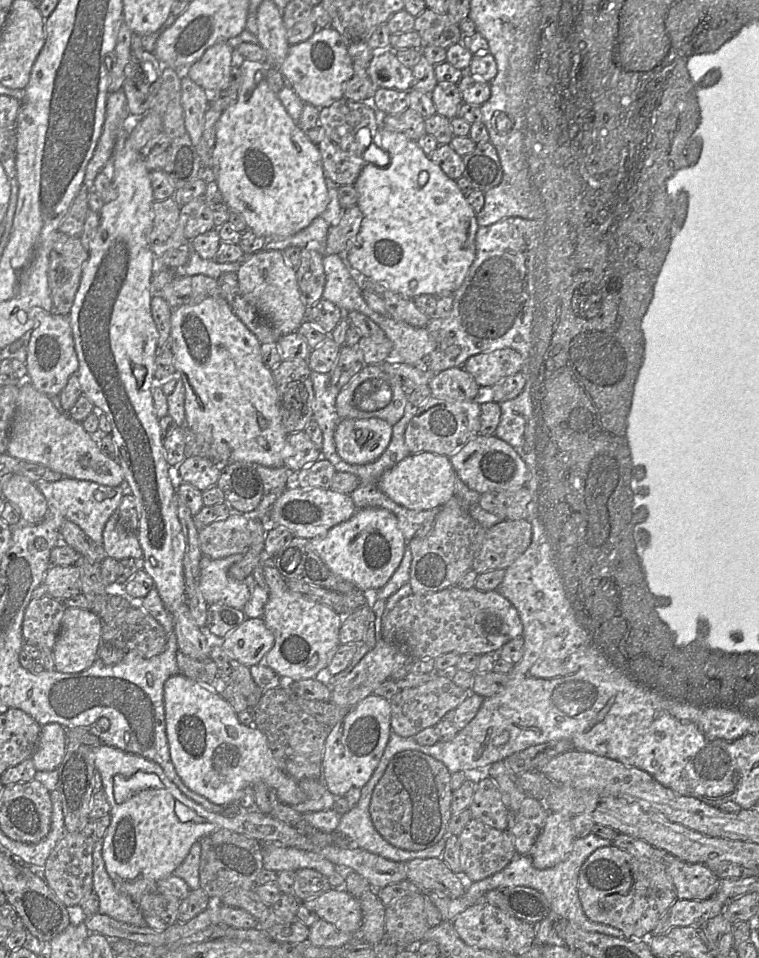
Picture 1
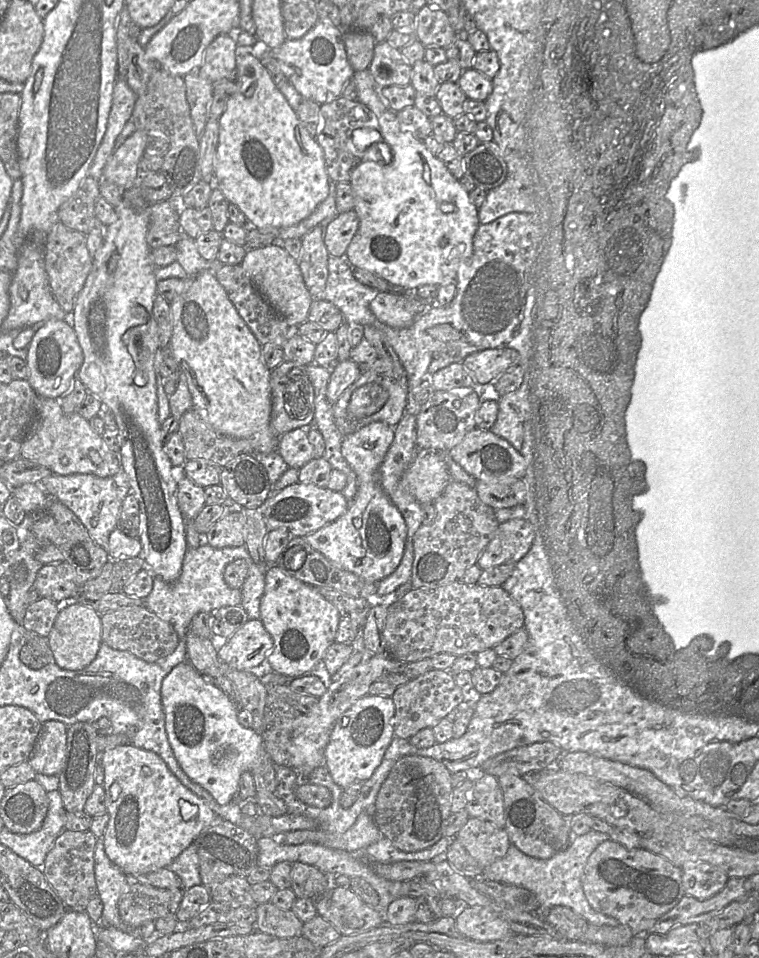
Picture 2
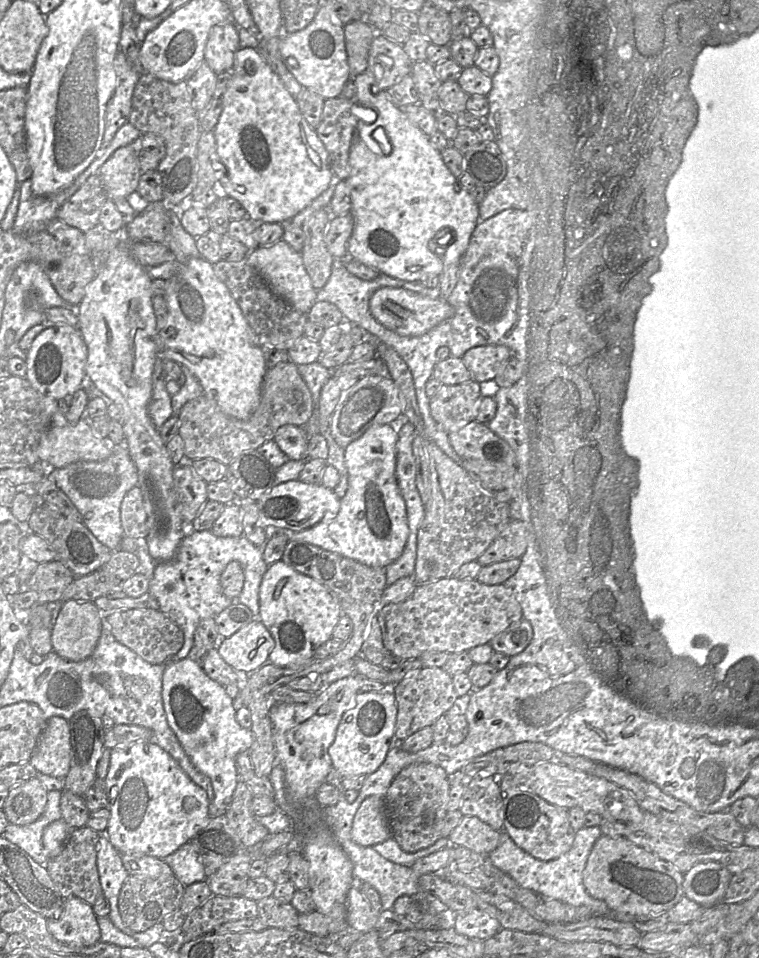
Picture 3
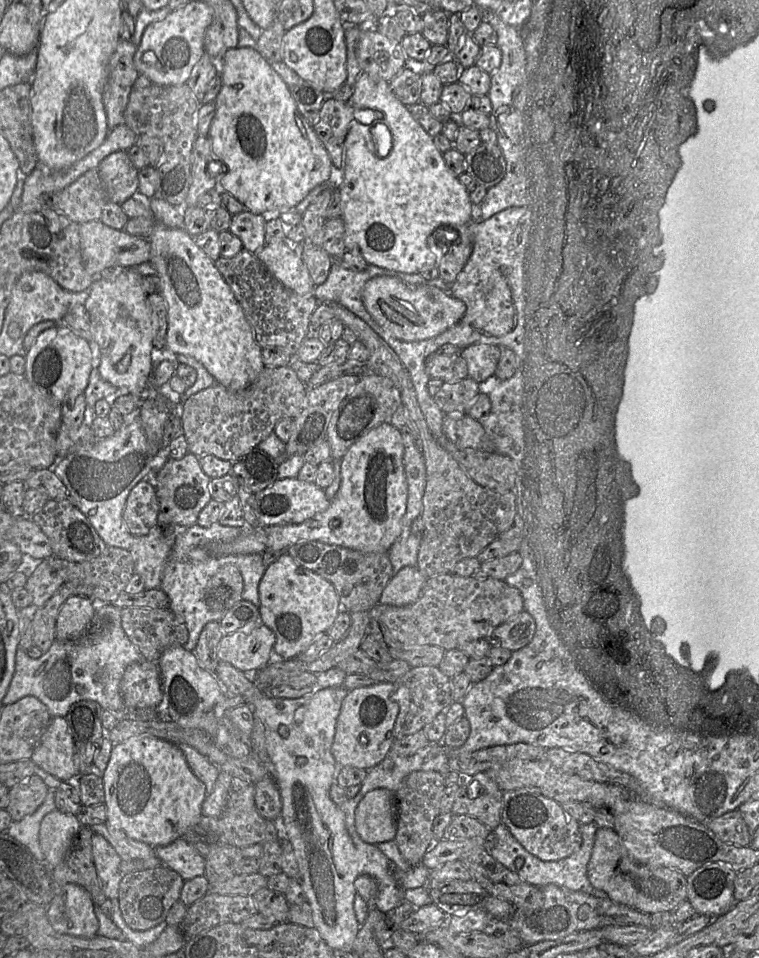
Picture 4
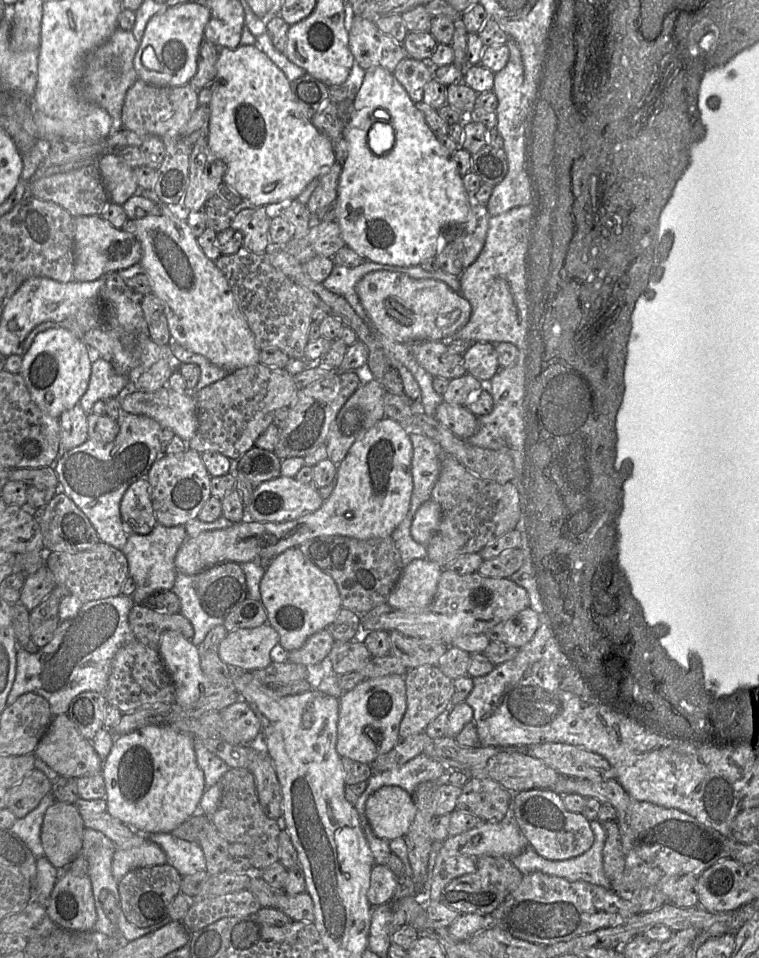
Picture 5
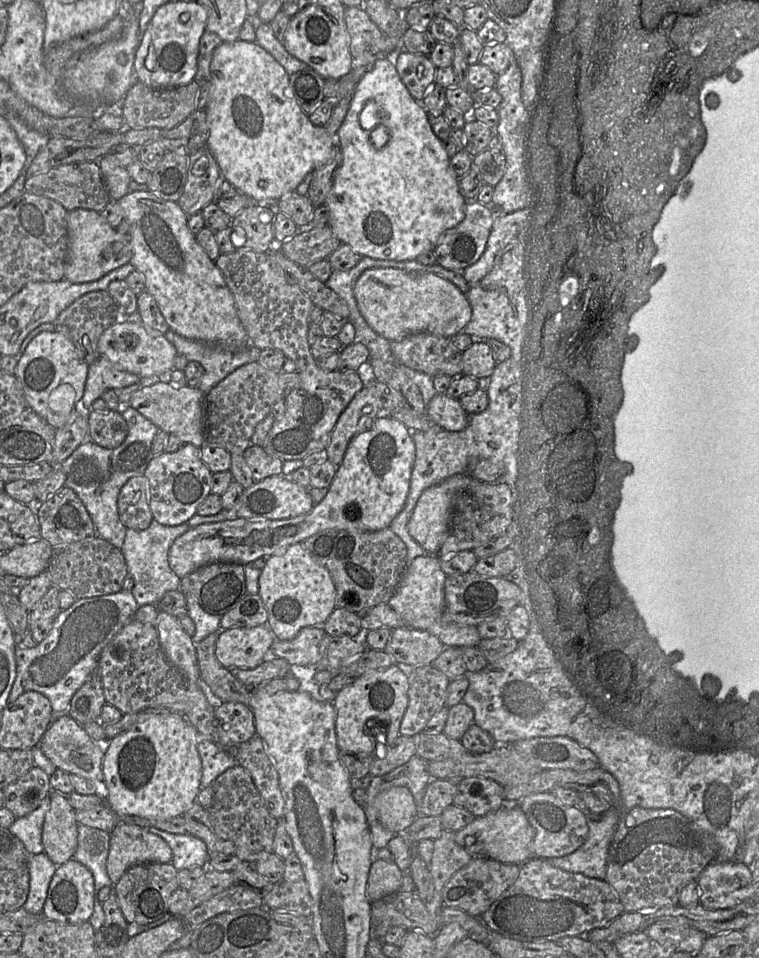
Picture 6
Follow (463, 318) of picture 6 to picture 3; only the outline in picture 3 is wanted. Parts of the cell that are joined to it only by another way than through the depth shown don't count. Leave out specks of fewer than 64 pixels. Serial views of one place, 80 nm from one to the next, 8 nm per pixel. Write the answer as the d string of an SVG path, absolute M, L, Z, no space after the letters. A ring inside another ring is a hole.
M382 287L373 293L369 309L374 318L387 329L407 337L421 336L454 315L446 298L429 298L403 288Z

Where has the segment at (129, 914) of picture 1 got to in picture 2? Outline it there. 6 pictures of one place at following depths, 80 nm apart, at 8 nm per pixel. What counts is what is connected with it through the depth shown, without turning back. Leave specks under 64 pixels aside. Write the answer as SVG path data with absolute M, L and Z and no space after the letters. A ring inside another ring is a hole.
M98 838L95 848L95 879L97 895L103 903L101 925L109 925L123 932L133 934L146 940L155 933L154 921L147 921L138 928L125 924L119 914L120 896L128 890L130 876L127 876L106 855L104 838Z

